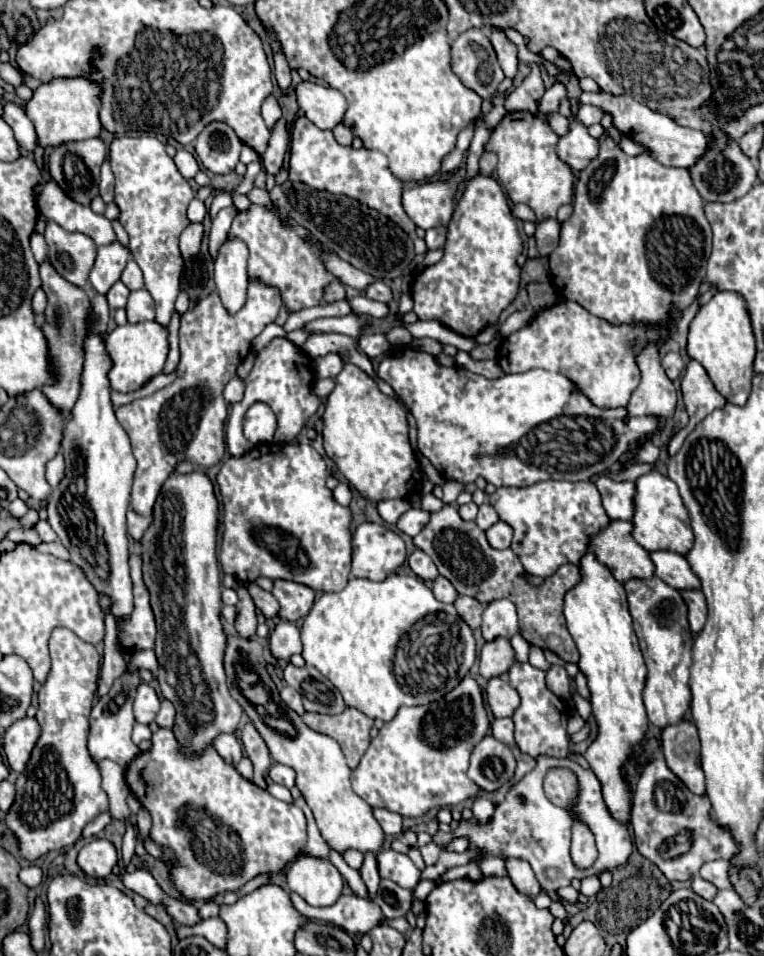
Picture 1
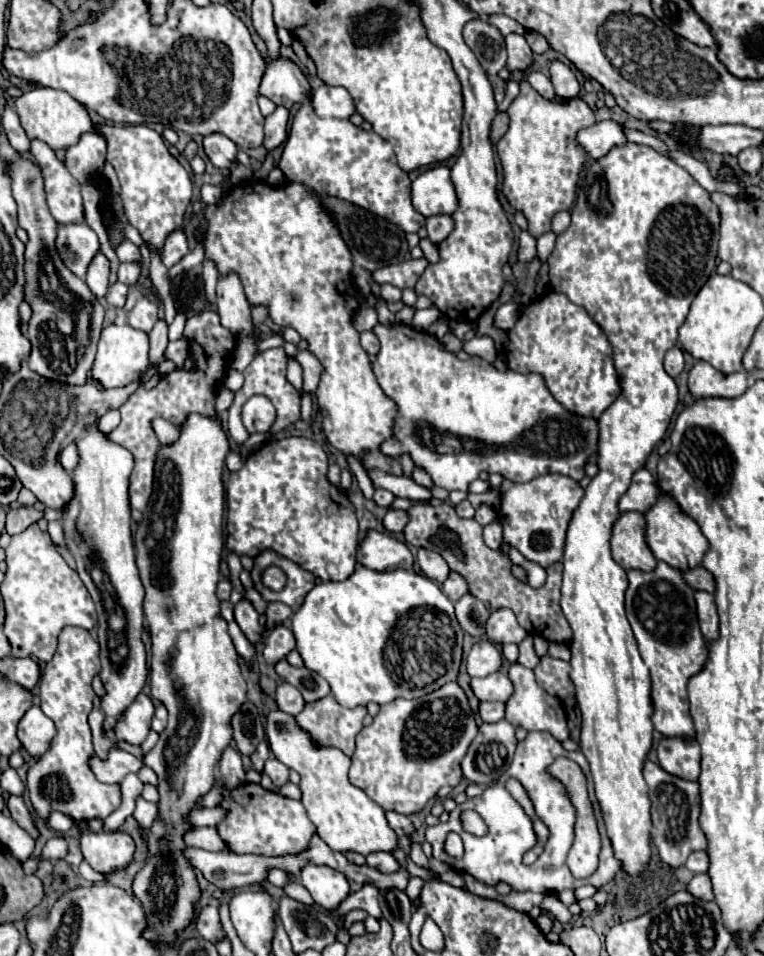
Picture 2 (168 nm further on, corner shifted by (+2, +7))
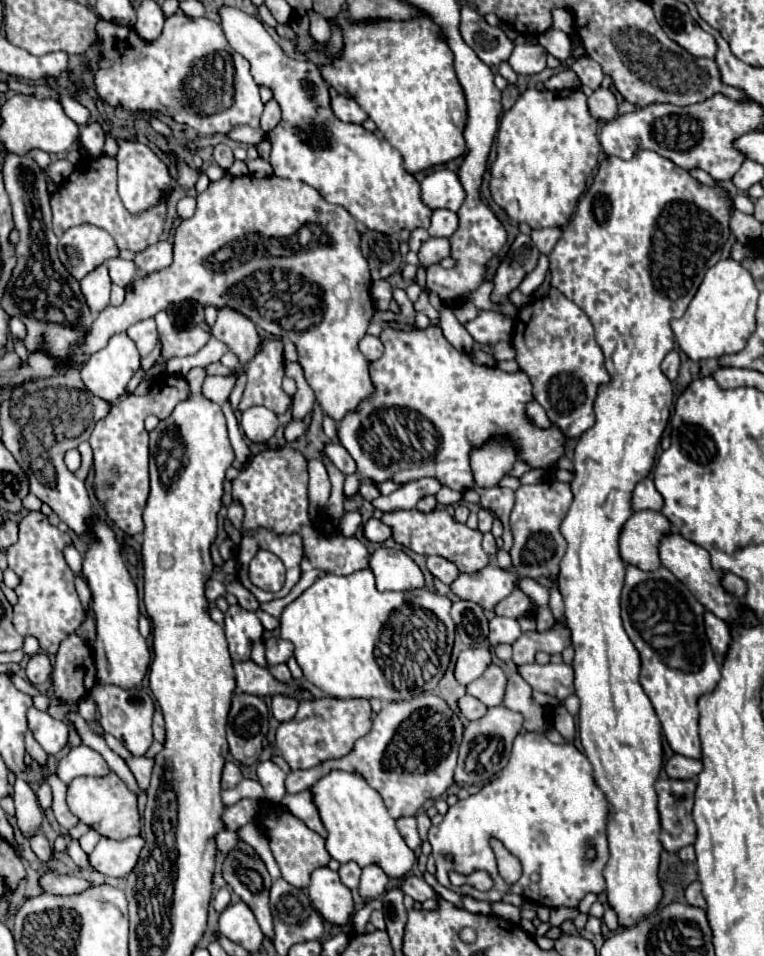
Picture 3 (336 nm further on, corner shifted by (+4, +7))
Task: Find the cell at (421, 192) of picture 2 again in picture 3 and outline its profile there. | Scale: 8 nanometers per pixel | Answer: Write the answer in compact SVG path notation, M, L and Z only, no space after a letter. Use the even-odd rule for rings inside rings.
M447 168L435 170L425 180L421 182L421 192L423 192L423 202L431 208L447 208L457 212L463 204L463 186L457 176L457 172L451 172Z

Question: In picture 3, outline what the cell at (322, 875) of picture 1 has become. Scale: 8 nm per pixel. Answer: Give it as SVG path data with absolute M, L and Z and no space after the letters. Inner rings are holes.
M317 868L311 874L309 898L317 912L329 924L345 926L353 916L353 898L351 890L341 884L339 874L329 868Z

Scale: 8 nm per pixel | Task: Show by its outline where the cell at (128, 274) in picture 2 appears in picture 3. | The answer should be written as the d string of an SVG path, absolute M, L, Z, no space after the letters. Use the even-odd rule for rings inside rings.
M111 258L107 262L109 268L109 276L113 284L119 286L127 286L133 278L135 278L135 266L131 260L123 260L123 258Z

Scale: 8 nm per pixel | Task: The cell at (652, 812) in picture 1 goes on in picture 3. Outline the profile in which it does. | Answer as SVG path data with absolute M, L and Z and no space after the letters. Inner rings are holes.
M659 778L655 784L659 794L661 844L667 852L677 852L697 838L697 828L691 818L695 788L695 780Z

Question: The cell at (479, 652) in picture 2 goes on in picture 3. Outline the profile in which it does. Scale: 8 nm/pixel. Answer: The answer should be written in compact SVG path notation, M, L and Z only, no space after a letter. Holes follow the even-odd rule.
M467 648L459 654L455 664L455 680L463 686L477 680L491 662L491 652L487 648Z

